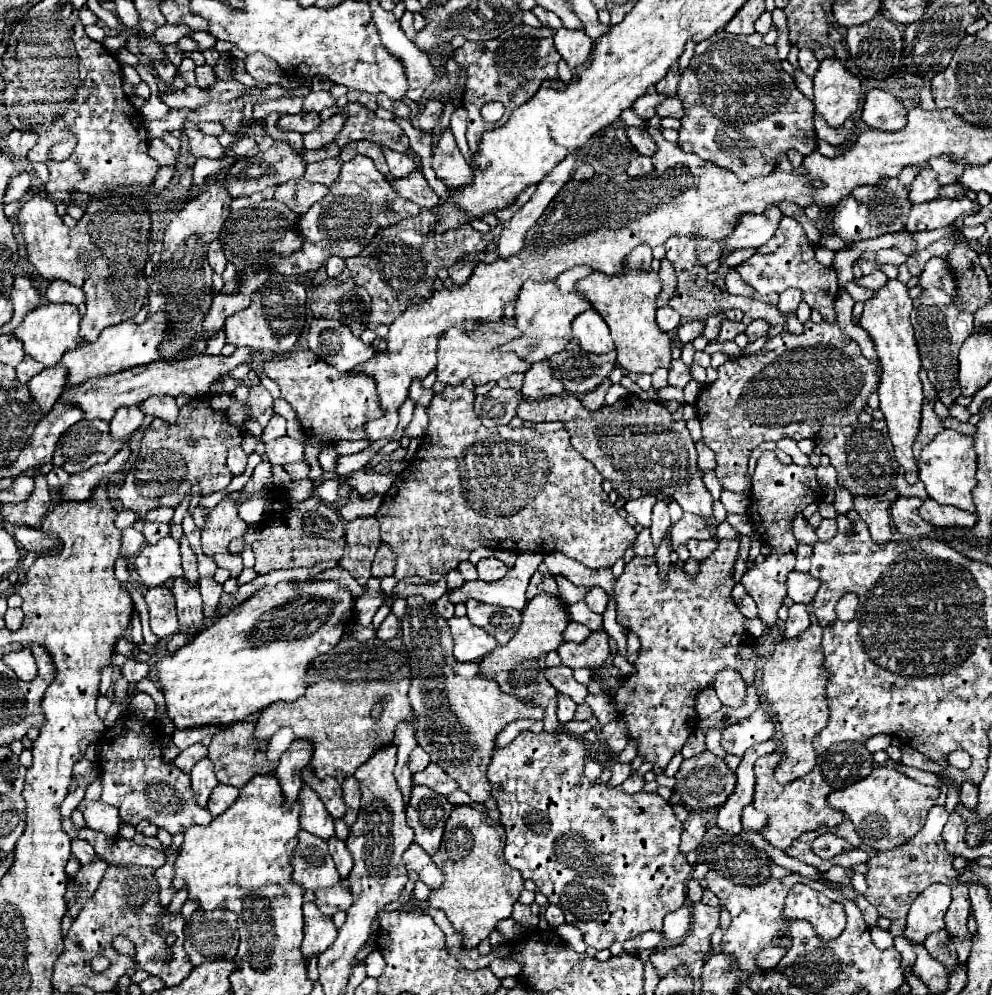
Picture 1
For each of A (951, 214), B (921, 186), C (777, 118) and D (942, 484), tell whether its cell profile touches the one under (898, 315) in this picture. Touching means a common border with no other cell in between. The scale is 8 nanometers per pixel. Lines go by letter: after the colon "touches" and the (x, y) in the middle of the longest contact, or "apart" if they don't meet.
A: apart
B: apart
C: apart
D: touches (917, 471)

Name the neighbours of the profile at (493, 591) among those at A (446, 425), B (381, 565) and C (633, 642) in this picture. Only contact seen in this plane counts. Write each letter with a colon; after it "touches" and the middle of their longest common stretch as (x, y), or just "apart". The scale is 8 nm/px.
A: touches (532, 551)
B: apart
C: apart

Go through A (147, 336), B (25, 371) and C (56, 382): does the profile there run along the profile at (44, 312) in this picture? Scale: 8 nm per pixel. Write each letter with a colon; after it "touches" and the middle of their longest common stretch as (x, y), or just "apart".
A: touches (68, 350)
B: touches (35, 359)
C: touches (52, 365)

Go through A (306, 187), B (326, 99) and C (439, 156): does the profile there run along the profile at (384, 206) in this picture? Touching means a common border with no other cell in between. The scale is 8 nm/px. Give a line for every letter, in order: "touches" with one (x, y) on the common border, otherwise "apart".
A: touches (316, 202)
B: apart
C: apart

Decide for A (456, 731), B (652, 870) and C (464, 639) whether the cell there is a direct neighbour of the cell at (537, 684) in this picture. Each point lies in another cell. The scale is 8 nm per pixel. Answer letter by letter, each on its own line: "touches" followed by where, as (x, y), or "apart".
A: touches (509, 693)
B: touches (552, 731)
C: touches (488, 653)

